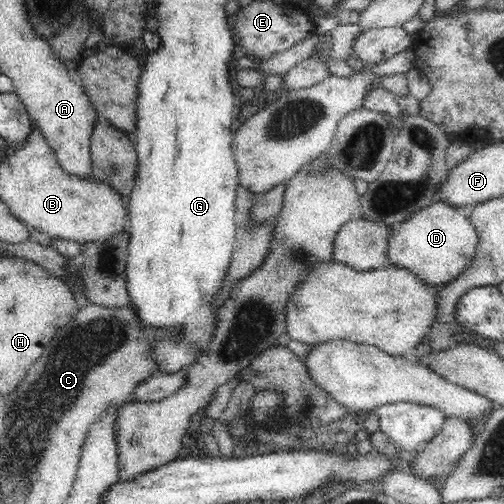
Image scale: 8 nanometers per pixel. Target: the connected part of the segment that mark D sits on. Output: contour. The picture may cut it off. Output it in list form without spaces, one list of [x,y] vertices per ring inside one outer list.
[[[436,200],[430,206],[412,213],[408,221],[393,227],[388,257],[392,264],[410,270],[416,277],[434,286],[444,286],[466,272],[478,250],[478,244],[479,233],[462,207]]]

